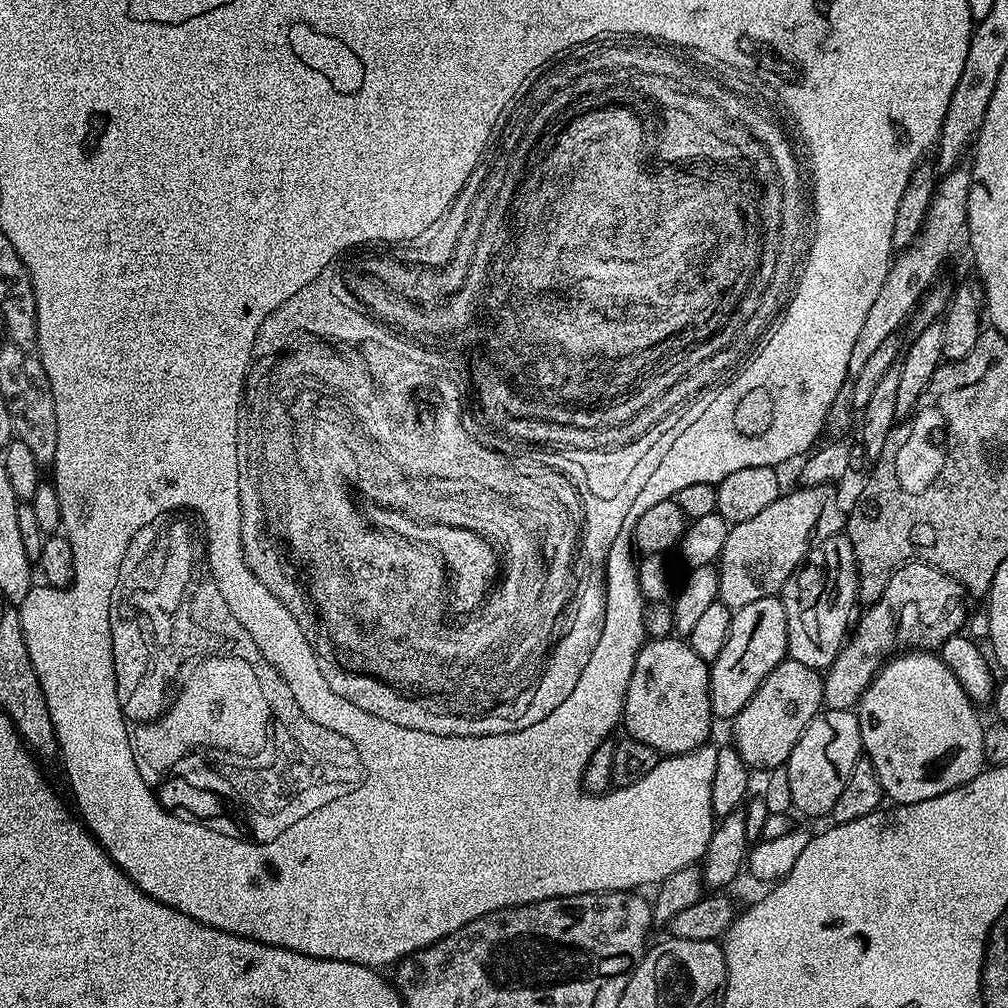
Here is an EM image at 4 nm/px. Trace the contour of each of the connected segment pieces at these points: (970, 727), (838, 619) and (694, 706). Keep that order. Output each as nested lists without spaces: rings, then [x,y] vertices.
[[[915,650],[905,656],[896,654],[877,672],[860,696],[854,711],[860,727],[860,746],[863,755],[872,764],[880,783],[881,793],[892,799],[893,805],[926,802],[960,788],[984,771],[982,734],[985,725],[980,724],[977,705],[962,690],[958,678],[939,655],[928,650]]]
[[[837,534],[820,541],[809,552],[804,563],[795,574],[784,583],[782,599],[786,606],[786,626],[788,627],[788,656],[817,670],[826,670],[836,660],[836,655],[846,643],[846,633],[853,619],[852,607],[857,607],[856,559],[847,535]]]
[[[675,635],[660,636],[657,640],[652,638],[645,639],[638,650],[638,658],[634,658],[634,674],[630,674],[630,686],[626,686],[626,694],[624,695],[624,711],[622,713],[622,728],[625,728],[627,735],[638,742],[646,742],[646,746],[650,746],[655,752],[664,756],[680,756],[683,752],[692,752],[695,748],[705,747],[709,743],[708,735],[712,732],[712,724],[714,725],[714,717],[712,715],[712,703],[710,702],[710,671],[709,661],[698,658],[698,654],[694,654],[694,650],[688,645],[687,639],[677,638]]]

